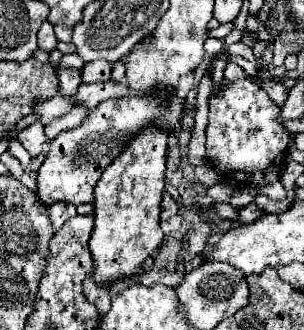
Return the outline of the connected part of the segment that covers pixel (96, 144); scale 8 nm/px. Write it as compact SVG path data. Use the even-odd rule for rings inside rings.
M129 94L127 98L115 98L101 102L89 116L81 122L81 126L61 132L55 140L51 140L47 158L37 174L37 196L45 204L55 204L59 200L71 202L75 206L93 202L93 190L105 170L135 138L137 132L149 126L157 126L161 130L167 130L169 134L181 128L181 120L187 114L189 104L177 98L175 94L167 100L159 98L135 98L135 94Z

